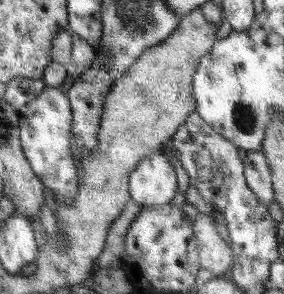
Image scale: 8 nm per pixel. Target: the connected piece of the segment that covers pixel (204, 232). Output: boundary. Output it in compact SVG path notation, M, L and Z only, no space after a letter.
M199 213L193 223L195 229L196 244L199 246L201 269L207 269L216 277L225 275L229 267L232 267L233 252L217 234L211 213Z

